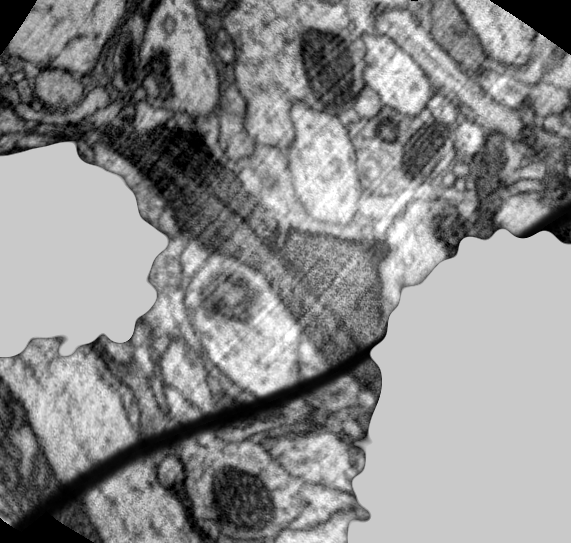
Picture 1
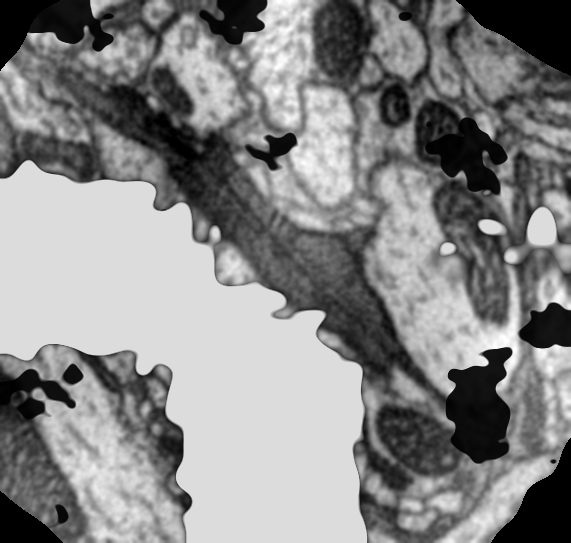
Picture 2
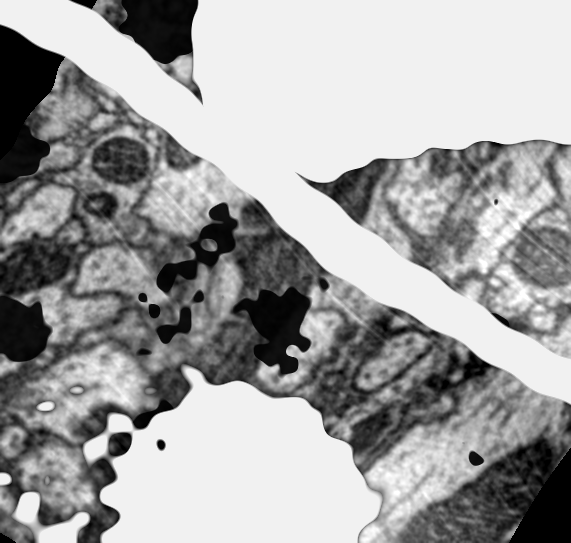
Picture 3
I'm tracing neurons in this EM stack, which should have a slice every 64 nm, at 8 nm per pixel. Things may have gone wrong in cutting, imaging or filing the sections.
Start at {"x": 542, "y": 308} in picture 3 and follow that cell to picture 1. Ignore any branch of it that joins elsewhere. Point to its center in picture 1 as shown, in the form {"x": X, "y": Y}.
{"x": 170, "y": 471}

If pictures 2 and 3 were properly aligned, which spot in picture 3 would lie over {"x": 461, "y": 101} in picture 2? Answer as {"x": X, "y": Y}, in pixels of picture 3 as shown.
{"x": 85, "y": 143}

